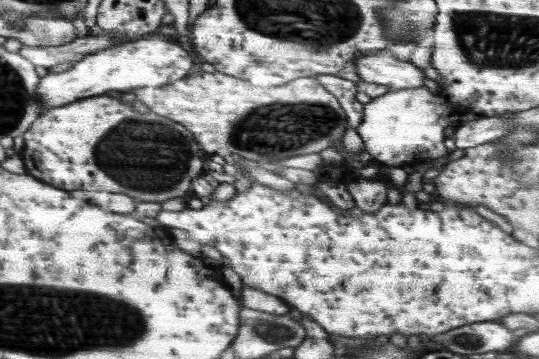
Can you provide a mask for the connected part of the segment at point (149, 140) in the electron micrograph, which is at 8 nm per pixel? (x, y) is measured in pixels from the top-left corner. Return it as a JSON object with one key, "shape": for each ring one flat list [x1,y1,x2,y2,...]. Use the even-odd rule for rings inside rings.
{"shape":[[106,95,50,109,32,122,22,136,25,144,20,156,25,173,68,191,80,205,94,205,90,195,105,197,105,191,162,203,184,195,192,179,207,169,203,158,198,157,202,146,190,130,156,113,138,113]]}

